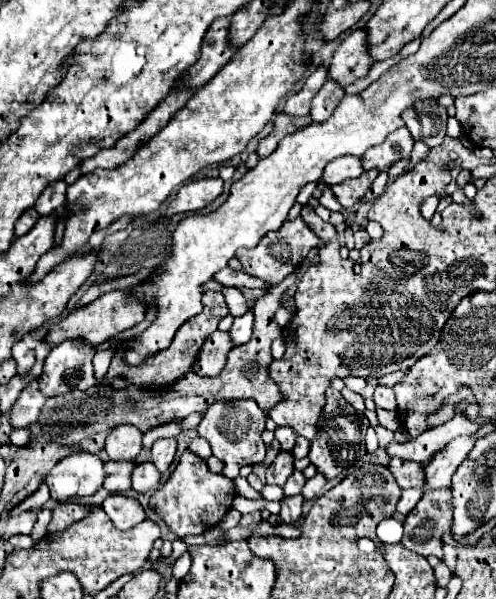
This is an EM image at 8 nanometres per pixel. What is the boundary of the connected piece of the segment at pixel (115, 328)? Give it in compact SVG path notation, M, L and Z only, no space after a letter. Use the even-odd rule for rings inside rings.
M110 291L110 293L100 295L90 305L84 305L84 307L72 311L72 313L68 313L58 323L56 321L50 323L44 339L48 341L50 347L56 347L56 345L60 345L62 341L68 341L68 339L80 339L80 341L90 343L90 345L100 345L100 343L108 341L110 337L138 325L142 319L144 319L144 305L130 299L126 291Z

